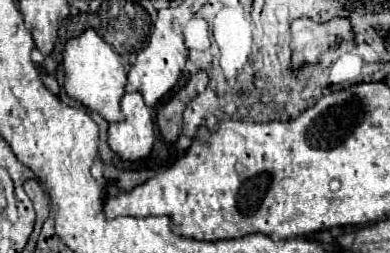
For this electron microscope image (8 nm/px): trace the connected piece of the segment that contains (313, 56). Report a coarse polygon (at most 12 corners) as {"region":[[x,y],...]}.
{"region":[[292,22],[292,66],[318,62],[336,40],[352,40],[350,22]]}

